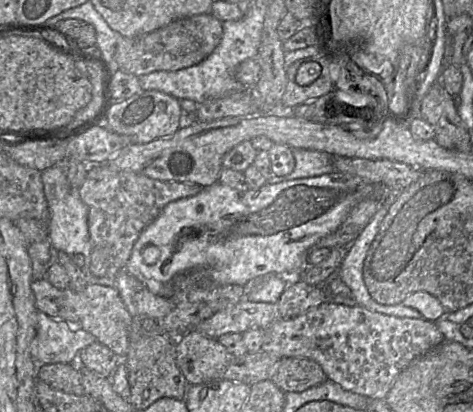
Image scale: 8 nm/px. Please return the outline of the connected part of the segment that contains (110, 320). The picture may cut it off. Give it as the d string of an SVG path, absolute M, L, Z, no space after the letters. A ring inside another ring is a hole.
M46 278L34 280L31 288L40 313L66 321L73 327L91 333L96 341L124 358L129 346L128 335L133 317L127 311L117 289L102 285L87 285L80 291L60 290L51 285Z

